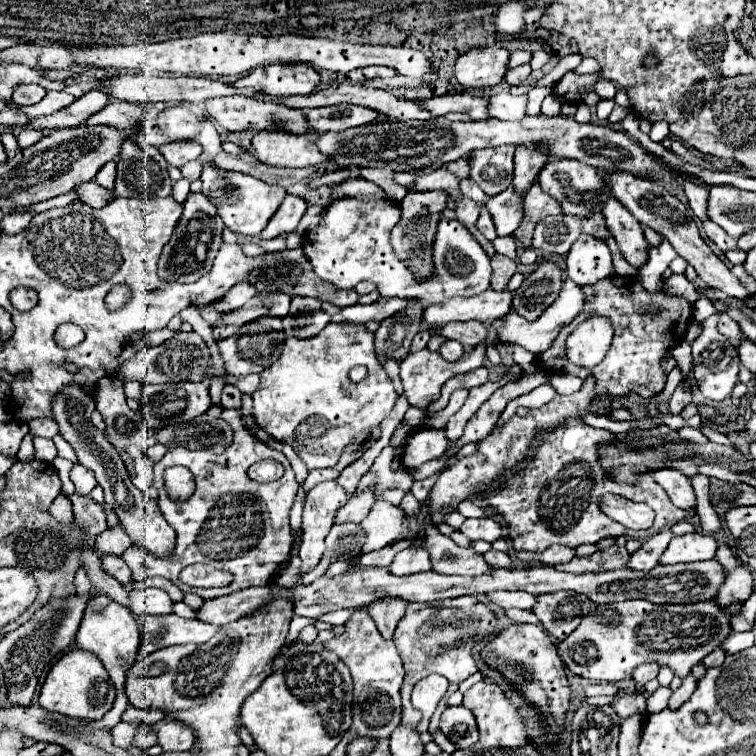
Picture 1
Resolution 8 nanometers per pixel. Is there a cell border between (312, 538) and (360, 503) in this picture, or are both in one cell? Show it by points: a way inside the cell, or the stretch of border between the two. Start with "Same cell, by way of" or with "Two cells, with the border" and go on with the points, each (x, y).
Two cells, with the border (334, 523), (338, 511), (350, 500), (351, 496)

